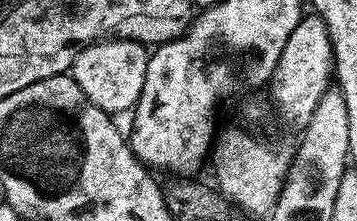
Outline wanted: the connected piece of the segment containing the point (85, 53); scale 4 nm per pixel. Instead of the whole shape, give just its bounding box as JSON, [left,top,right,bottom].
[70,38,150,113]

